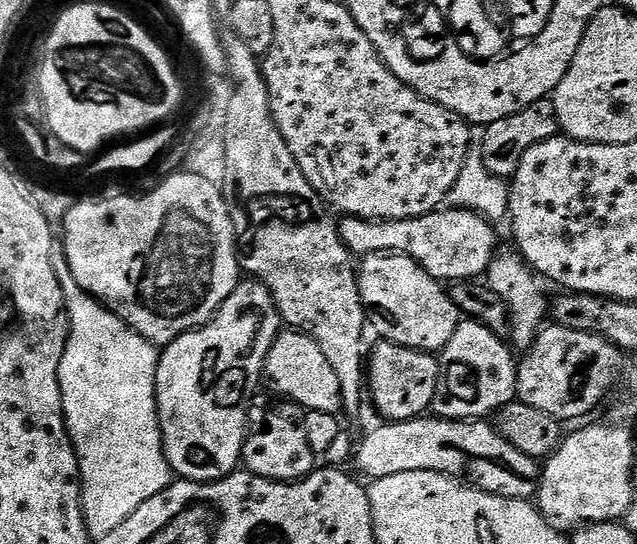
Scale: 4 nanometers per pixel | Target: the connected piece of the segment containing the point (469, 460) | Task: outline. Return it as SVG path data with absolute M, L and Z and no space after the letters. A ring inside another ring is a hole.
M418 417L407 421L385 421L355 447L355 463L372 481L395 477L395 473L430 471L464 481L470 487L504 499L532 500L541 487L538 460L511 445L489 421Z

